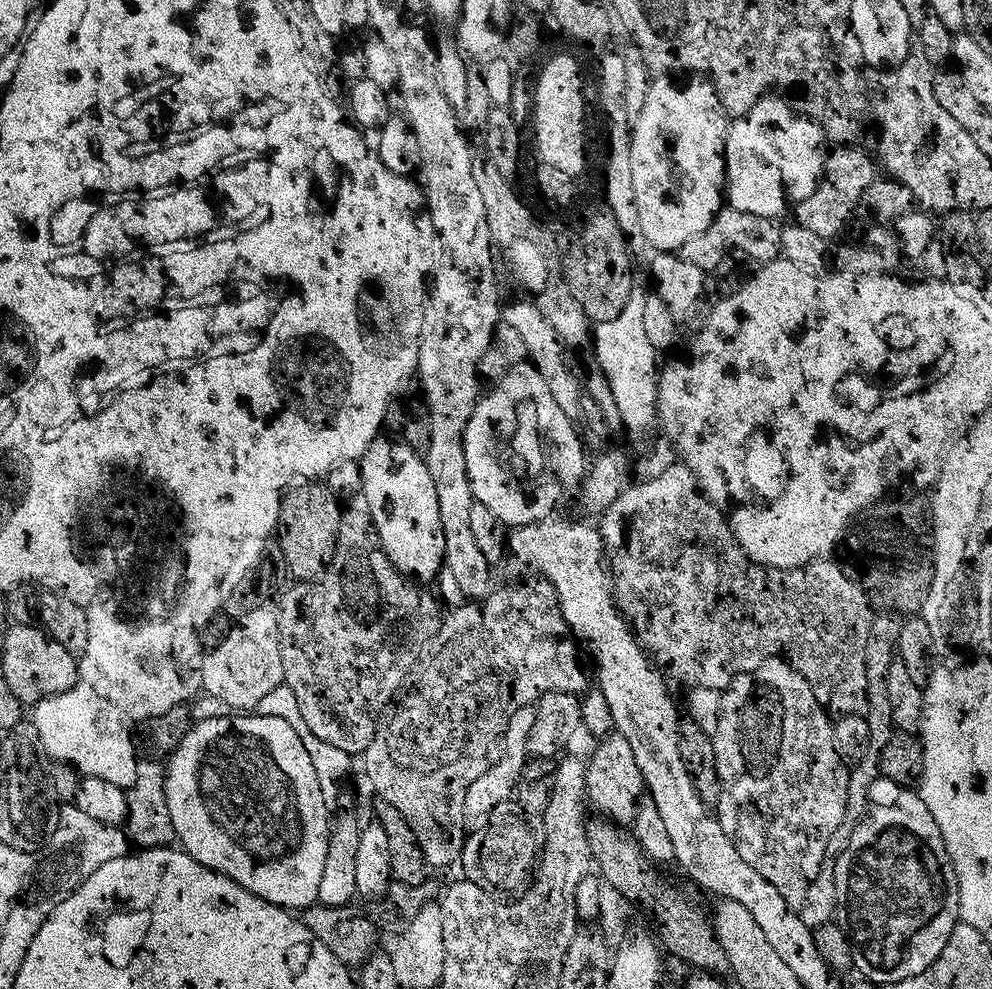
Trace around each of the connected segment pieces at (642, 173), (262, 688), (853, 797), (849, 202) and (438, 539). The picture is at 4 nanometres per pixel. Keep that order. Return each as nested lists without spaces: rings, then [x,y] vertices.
[[[660,74],[651,81],[637,122],[630,126],[630,186],[634,186],[634,206],[642,222],[643,243],[656,252],[676,252],[682,242],[702,234],[722,207],[724,186],[724,139],[730,117],[714,90],[712,81],[700,74],[688,74],[676,80]]]
[[[262,602],[256,608],[250,610],[245,616],[237,619],[232,624],[233,628],[220,640],[216,649],[209,651],[202,662],[202,689],[212,696],[200,694],[191,701],[190,711],[193,721],[205,720],[211,716],[223,716],[228,710],[255,710],[258,702],[274,686],[284,683],[284,671],[282,670],[282,650],[278,642],[278,622],[276,621],[277,605]]]
[[[881,619],[873,625],[871,636],[866,647],[866,694],[868,707],[866,719],[870,726],[870,746],[863,756],[862,762],[851,765],[848,774],[848,801],[846,814],[838,830],[834,830],[830,842],[826,842],[826,854],[822,858],[822,866],[818,866],[818,874],[814,874],[814,882],[810,882],[810,890],[806,890],[806,898],[798,901],[798,915],[807,928],[817,928],[823,924],[833,923],[836,914],[836,891],[834,890],[834,866],[836,859],[846,850],[846,842],[850,842],[850,834],[854,834],[854,826],[860,821],[869,807],[868,795],[870,786],[880,774],[880,751],[886,742],[890,742],[894,731],[892,715],[890,714],[890,698],[886,691],[886,674],[890,671],[892,661],[896,656],[896,649],[892,647],[896,641],[896,624],[892,620]]]
[[[836,146],[836,149],[829,151],[824,158],[824,174],[819,186],[810,194],[810,198],[802,198],[802,202],[794,205],[794,222],[798,226],[806,226],[818,238],[824,241],[831,241],[831,236],[839,237],[848,219],[857,215],[860,207],[860,199],[866,190],[878,179],[878,164],[871,155],[868,156],[856,146]]]
[[[384,439],[372,440],[358,461],[362,470],[360,490],[363,503],[372,515],[380,545],[392,565],[404,576],[417,582],[432,580],[439,572],[441,575],[446,550],[446,538],[442,538],[442,518],[438,518],[438,494],[434,491],[434,481],[430,479],[430,470],[425,466],[421,453],[406,446],[401,440]]]

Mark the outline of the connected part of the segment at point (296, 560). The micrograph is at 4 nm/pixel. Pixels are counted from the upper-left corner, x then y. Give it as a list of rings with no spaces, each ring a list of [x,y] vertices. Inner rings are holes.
[[[300,482],[283,493],[280,502],[278,547],[283,567],[288,567],[293,581],[311,582],[324,573],[328,563],[332,561],[338,542],[341,511],[341,501],[324,482]]]

